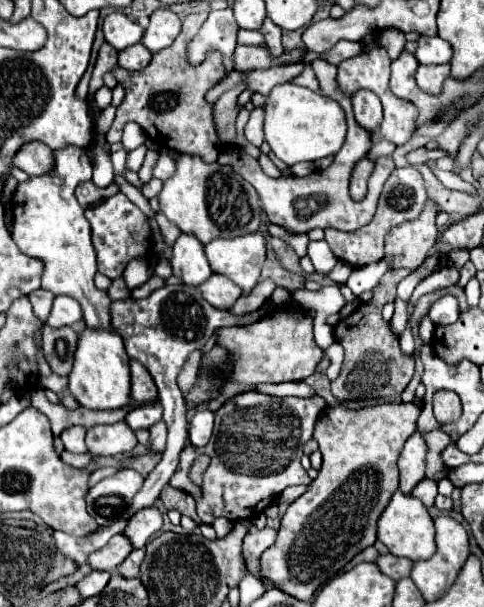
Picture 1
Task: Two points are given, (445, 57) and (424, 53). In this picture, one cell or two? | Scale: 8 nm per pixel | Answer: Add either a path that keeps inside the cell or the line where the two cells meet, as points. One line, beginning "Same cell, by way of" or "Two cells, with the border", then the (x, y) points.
Same cell, by way of (433, 57)

